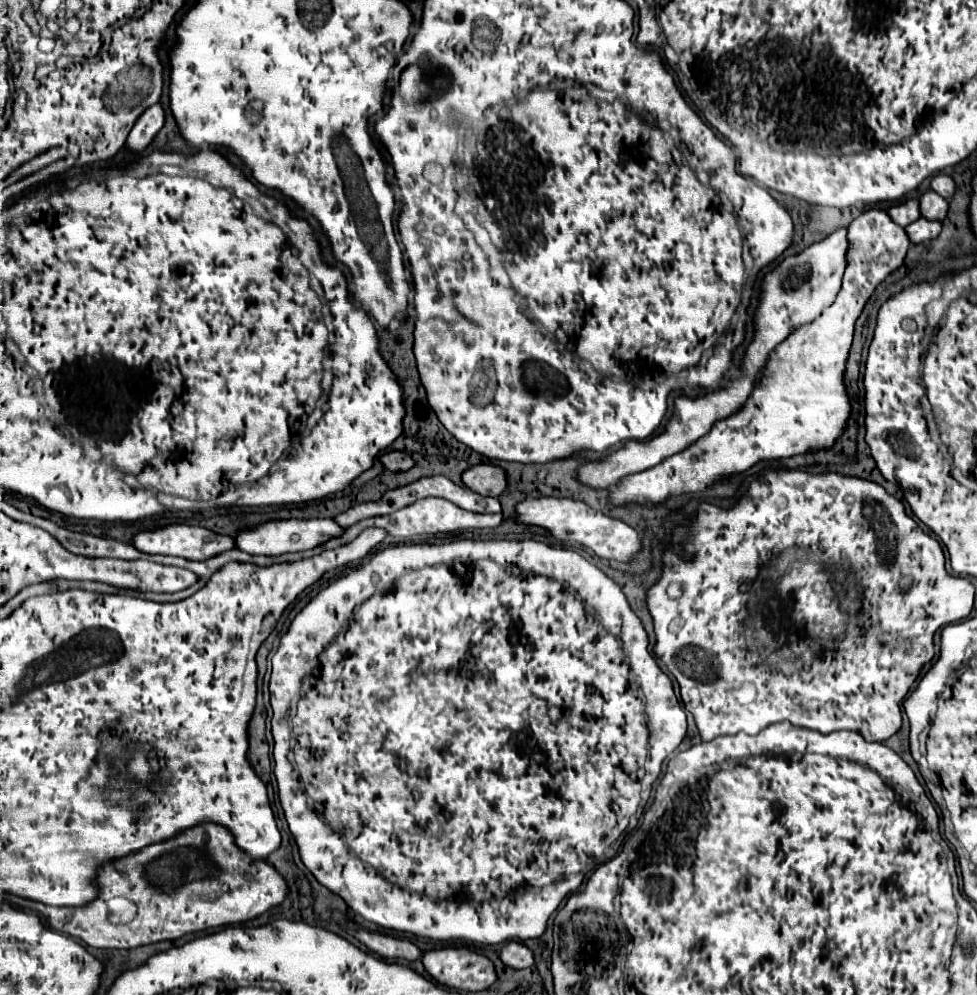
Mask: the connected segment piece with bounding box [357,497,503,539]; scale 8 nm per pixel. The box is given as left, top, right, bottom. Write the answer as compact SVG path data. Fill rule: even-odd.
M427 497L427 499L419 499L415 503L411 503L409 507L403 507L395 513L389 515L377 515L377 517L369 517L363 521L357 521L357 525L361 529L367 527L381 527L385 529L389 535L397 537L397 539L409 539L413 535L435 535L435 533L455 533L455 531L467 531L467 529L485 529L485 527L497 527L501 523L501 515L481 515L481 513L469 513L457 505L453 505L451 501L443 501L437 497Z

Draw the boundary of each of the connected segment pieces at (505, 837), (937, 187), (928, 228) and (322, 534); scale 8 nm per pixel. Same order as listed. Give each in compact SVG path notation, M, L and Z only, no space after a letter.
M461 539L461 541L455 541L455 543L441 543L441 544L429 544L429 543L423 543L423 544L421 544L421 543L419 543L419 544L399 544L399 545L396 545L396 546L395 546L395 547L387 547L387 548L385 548L385 549L383 549L383 551L379 551L379 553L377 553L377 555L373 555L373 557L371 557L371 559L369 559L369 561L367 561L367 563L363 563L363 565L361 565L361 567L357 567L357 569L355 569L355 571L353 571L353 573L349 573L349 575L345 575L345 577L341 577L341 579L337 579L337 581L333 581L333 583L331 583L331 585L329 585L329 587L327 587L327 589L323 589L323 591L319 591L319 593L317 593L317 595L315 595L315 597L313 597L313 599L311 599L311 601L309 601L309 603L307 603L307 605L305 605L305 607L303 607L303 609L301 609L301 611L299 611L299 613L297 613L297 617L295 617L295 619L293 619L293 623L291 623L291 627L289 627L289 631L287 631L287 633L285 633L285 635L283 635L283 637L281 637L281 645L279 645L279 649L277 649L277 653L275 653L275 655L273 655L273 673L271 673L271 681L269 681L269 691L271 691L271 707L273 707L273 721L271 721L271 725L273 725L273 729L271 729L271 731L273 731L273 739L275 739L275 749L273 749L273 759L275 759L275 777L277 777L277 789L279 789L279 799L281 799L281 807L283 807L283 811L285 811L285 819L287 819L287 823L289 823L289 829L291 829L291 833L293 833L293 837L295 837L295 841L297 841L297 847L299 847L299 855L301 855L301 861L303 861L303 863L305 863L305 867L307 867L307 869L309 869L309 871L311 871L311 873L313 873L313 875L315 875L315 877L317 877L317 881L319 881L319 883L321 883L321 885L325 885L325 887L327 887L327 889L331 889L331 891L333 891L333 893L337 893L337 895L339 895L339 897L341 897L341 899L343 899L343 901L345 901L345 903L347 903L347 905L349 905L349 907L351 907L351 909L353 909L353 911L355 911L355 913L359 913L359 915L361 915L361 917L365 917L365 919L367 919L367 921L373 921L373 923L377 923L377 925L381 925L381 927L385 927L385 929L393 929L393 931L403 931L403 933L413 933L413 935L417 935L417 937L424 937L424 938L429 938L429 939L431 939L431 940L434 940L434 941L438 941L438 942L448 942L448 941L456 941L456 940L463 940L463 941L466 941L466 940L467 940L467 941L470 941L470 942L472 942L472 943L476 943L476 944L485 944L485 945L497 945L497 944L499 944L499 943L505 943L505 941L525 941L525 939L535 939L535 937L541 937L541 935L543 935L543 931L545 931L545 927L547 927L547 919L549 919L549 915L551 915L551 913L553 913L553 911L555 911L555 909L557 909L557 907L559 907L559 903L561 903L561 901L563 901L563 899L565 899L565 897L567 897L567 895L569 895L569 893L573 893L573 891L577 891L577 889L579 889L579 885L581 885L581 883L583 883L583 879L585 879L585 875L589 875L589 873L591 873L591 871L595 871L595 869L597 869L597 867L599 867L599 865L601 865L601 863L605 863L605 861L607 861L607 851L609 851L609 847L611 847L611 845L612 845L612 846L613 846L613 847L619 847L619 846L620 846L620 845L614 845L614 844L615 844L615 841L617 841L617 839L619 839L619 835L621 835L621 833L623 833L623 831L625 831L625 829L626 829L626 830L627 830L627 829L628 829L628 827L629 827L629 824L630 824L630 822L632 822L632 821L631 821L631 820L630 820L630 819L639 819L639 818L640 818L640 817L641 817L641 815L642 815L642 814L643 814L643 812L644 812L644 811L645 811L645 807L646 807L646 805L647 805L647 803L648 803L648 801L649 801L649 799L650 799L650 794L651 794L651 789L652 789L652 785L653 785L653 783L654 783L654 782L655 782L655 781L656 781L656 779L657 779L657 778L658 778L658 777L659 777L659 775L660 775L660 773L661 773L661 768L662 768L662 763L663 763L663 759L666 759L666 758L667 758L667 757L668 757L668 756L669 756L669 755L671 755L671 753L673 753L673 751L675 751L675 749L677 749L677 747L679 747L679 743L681 743L681 741L683 741L683 737L685 737L685 733L687 733L687 717L685 717L685 711L683 711L683 709L681 709L681 707L679 707L679 703L677 703L677 697L675 697L675 691L673 691L673 683L671 683L671 679L669 679L669 677L667 677L667 675L665 675L665 673L663 673L663 671L661 671L661 667L659 667L659 665L657 665L657 661L655 661L655 657L653 657L653 653L651 653L651 651L649 651L649 637L647 637L647 633L645 633L645 629L643 629L643 623L641 623L641 619L639 619L639 617L637 617L637 615L635 615L635 613L633 613L633 609L631 609L631 607L629 607L629 603L627 603L627 599L625 599L625 595L623 595L623 591L621 591L621 587L619 587L619 585L617 585L617 583L615 583L615 581L613 581L613 579L609 579L609 577L607 577L607 575L605 575L605 573L603 573L603 571L601 571L601 569L597 569L597 567L595 567L595 565L591 565L591 563L589 563L589 561L587 561L587 559L586 559L586 558L585 558L585 557L583 557L583 556L582 556L582 555L580 555L580 554L579 554L579 553L578 553L578 552L576 552L576 551L574 551L574 550L573 550L573 549L571 549L571 548L569 548L569 549L568 549L568 548L565 548L565 547L564 547L564 546L561 546L561 547L560 547L560 546L557 546L557 545L553 545L553 547L551 547L551 545L550 545L550 544L547 544L547 543L546 543L546 542L542 542L542 541L533 541L533 539L523 539L523 540L520 540L520 541L518 541L518 540L514 540L514 539L513 539L513 540L507 540L507 539L503 539L503 541L469 541L469 539Z
M937 175L937 177L931 179L931 189L933 189L937 195L941 195L941 197L951 199L953 193L955 193L955 183L953 183L953 179L947 177L947 175Z
M921 217L915 223L907 225L905 227L905 233L909 237L909 243L919 245L919 243L925 243L925 241L935 239L941 233L941 223L935 223L935 221L929 221L929 219L923 219Z
M271 519L265 523L259 523L251 529L243 529L235 535L235 547L251 553L251 555L281 555L281 553L293 553L293 551L305 551L313 549L331 537L337 537L343 531L333 519Z

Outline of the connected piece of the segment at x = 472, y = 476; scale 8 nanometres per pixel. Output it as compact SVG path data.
M479 463L479 465L469 467L467 471L463 471L461 479L471 491L475 491L479 495L499 497L507 489L505 471L491 463Z

